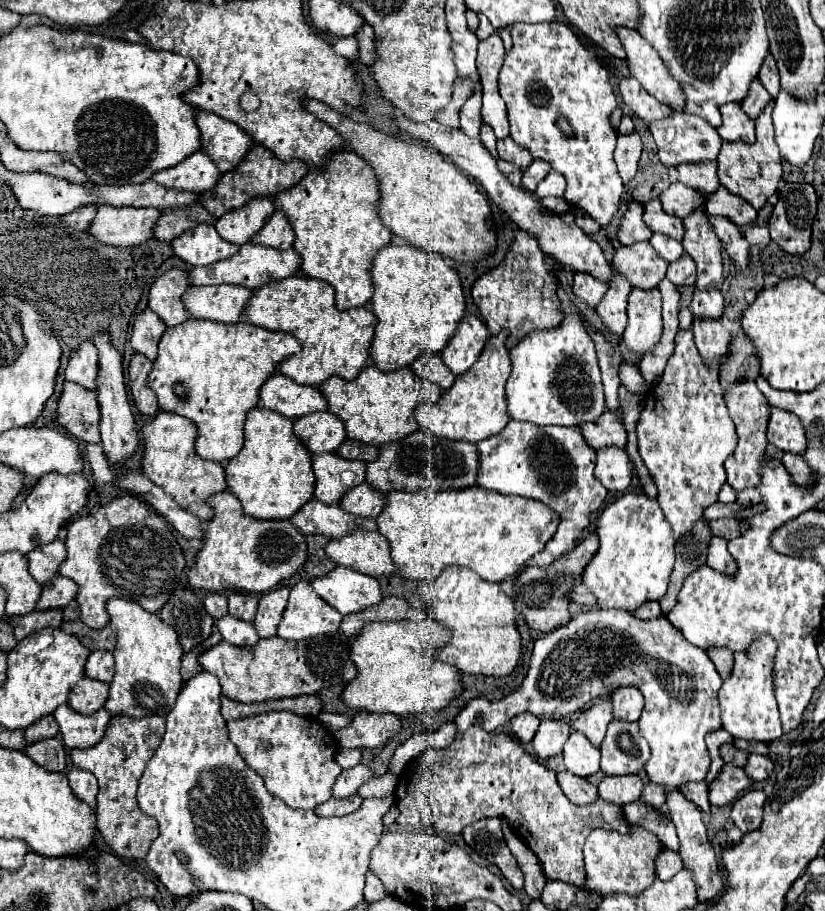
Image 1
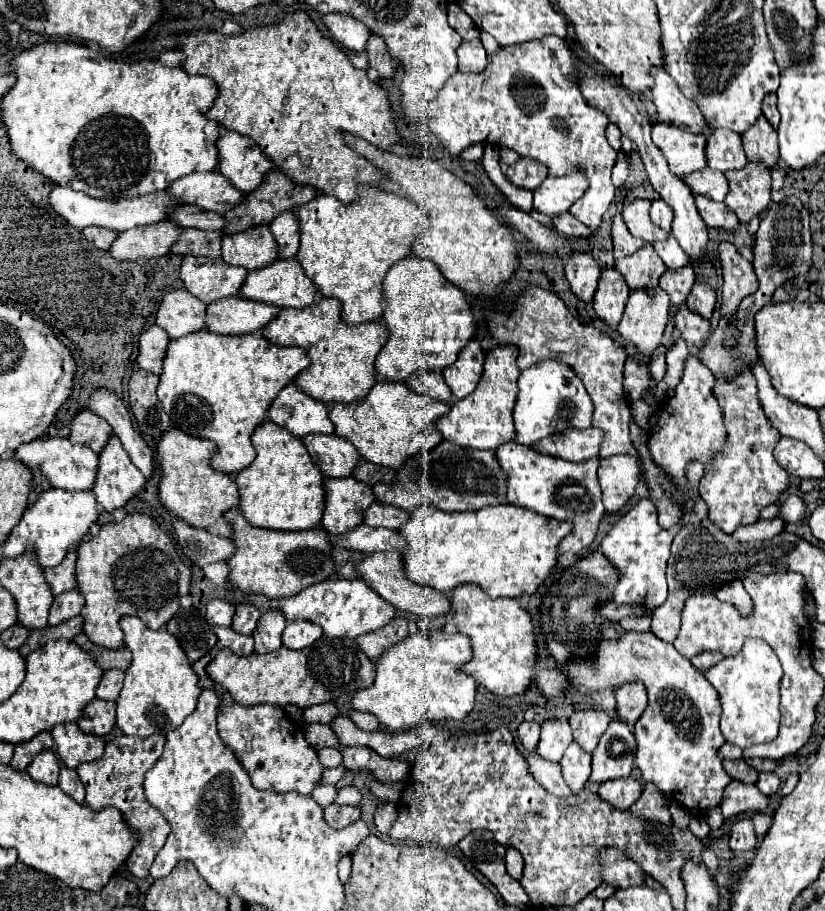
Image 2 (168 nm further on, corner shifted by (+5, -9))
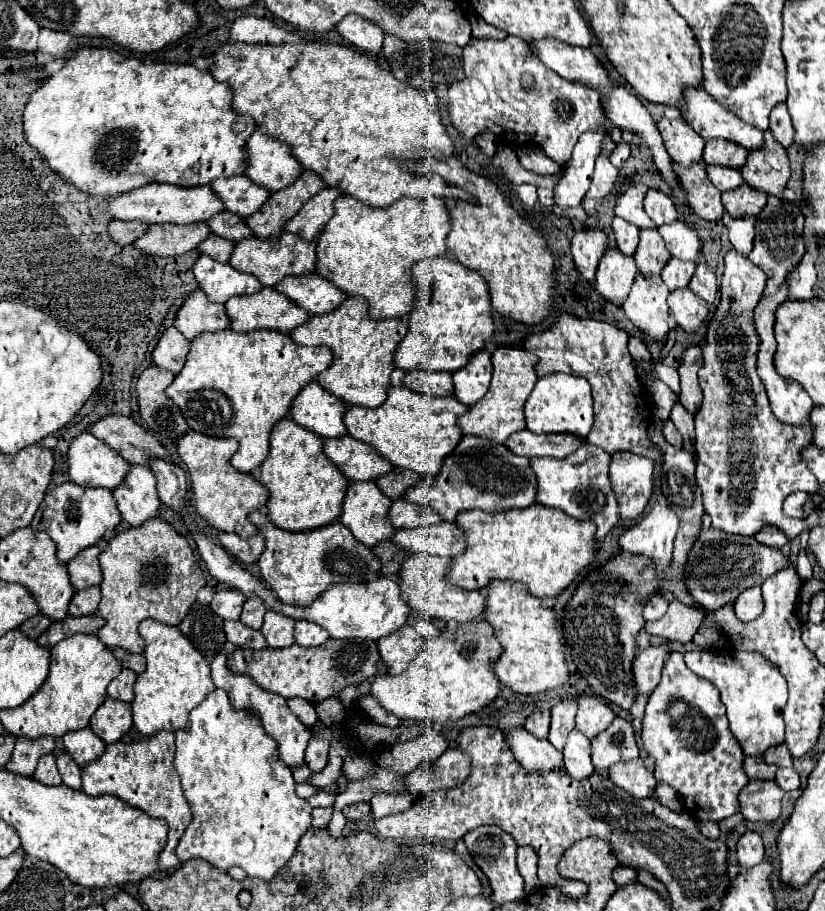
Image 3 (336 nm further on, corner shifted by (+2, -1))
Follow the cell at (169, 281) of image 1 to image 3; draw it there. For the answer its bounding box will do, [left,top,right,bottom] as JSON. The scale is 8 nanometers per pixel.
[174,291,230,341]

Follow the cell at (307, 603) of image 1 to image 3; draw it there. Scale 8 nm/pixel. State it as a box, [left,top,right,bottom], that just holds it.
[294,619,330,647]

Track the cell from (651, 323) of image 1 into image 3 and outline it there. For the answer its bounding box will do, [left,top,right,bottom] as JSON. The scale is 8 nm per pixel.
[622,273,668,339]

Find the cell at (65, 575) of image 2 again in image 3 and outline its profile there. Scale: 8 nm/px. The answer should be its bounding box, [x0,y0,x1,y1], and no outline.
[68,547,102,589]

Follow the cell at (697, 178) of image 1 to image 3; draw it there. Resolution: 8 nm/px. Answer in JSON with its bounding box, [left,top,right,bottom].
[708,167,744,191]

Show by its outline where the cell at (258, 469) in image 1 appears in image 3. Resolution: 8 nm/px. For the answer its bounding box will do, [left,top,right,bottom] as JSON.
[260,417,350,531]

